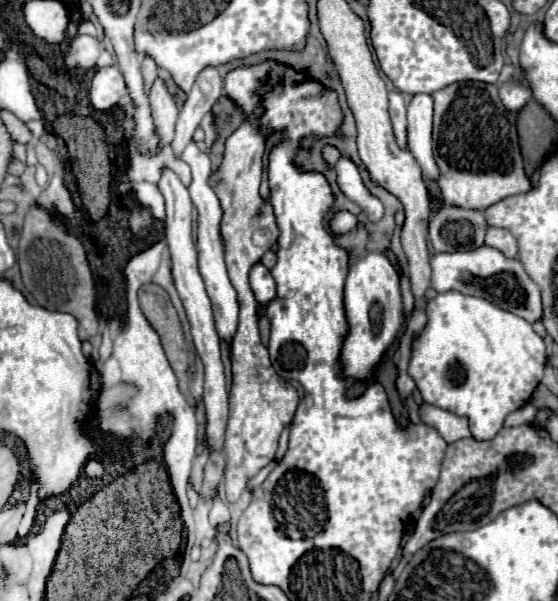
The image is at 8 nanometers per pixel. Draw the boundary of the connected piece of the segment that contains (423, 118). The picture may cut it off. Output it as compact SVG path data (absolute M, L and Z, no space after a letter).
M427 93L415 95L407 107L409 121L409 151L415 155L417 163L423 169L423 179L437 179L439 169L433 159L431 149L431 129L433 129L433 97Z

